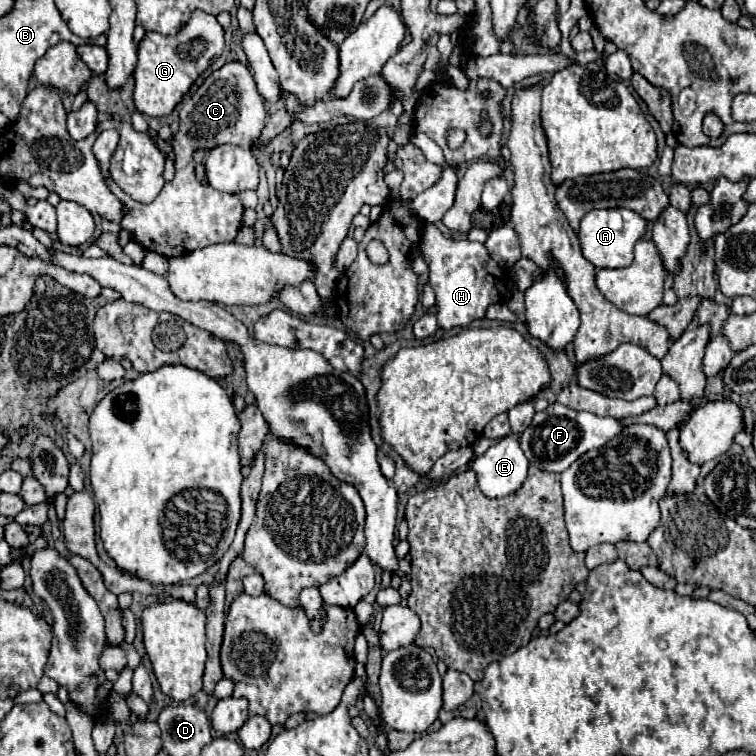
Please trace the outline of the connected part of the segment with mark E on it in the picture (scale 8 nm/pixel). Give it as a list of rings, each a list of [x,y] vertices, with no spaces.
[[[514,435],[502,437],[484,455],[476,457],[472,469],[478,477],[478,487],[486,497],[506,497],[514,493],[526,479],[528,459]]]

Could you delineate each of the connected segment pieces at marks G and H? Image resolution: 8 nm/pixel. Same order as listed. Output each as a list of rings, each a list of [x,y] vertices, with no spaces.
[[[200,9],[184,23],[176,35],[146,33],[138,45],[138,67],[134,71],[134,103],[140,113],[146,117],[164,117],[170,115],[176,103],[182,101],[192,83],[212,65],[214,57],[218,59],[224,51],[224,31],[218,25],[214,15],[208,15]]]
[[[434,223],[424,229],[422,253],[430,267],[430,285],[436,293],[438,305],[438,325],[442,329],[468,327],[474,319],[486,315],[488,305],[508,299],[510,287],[506,273],[498,267],[482,243],[472,243],[468,239],[446,239]]]

